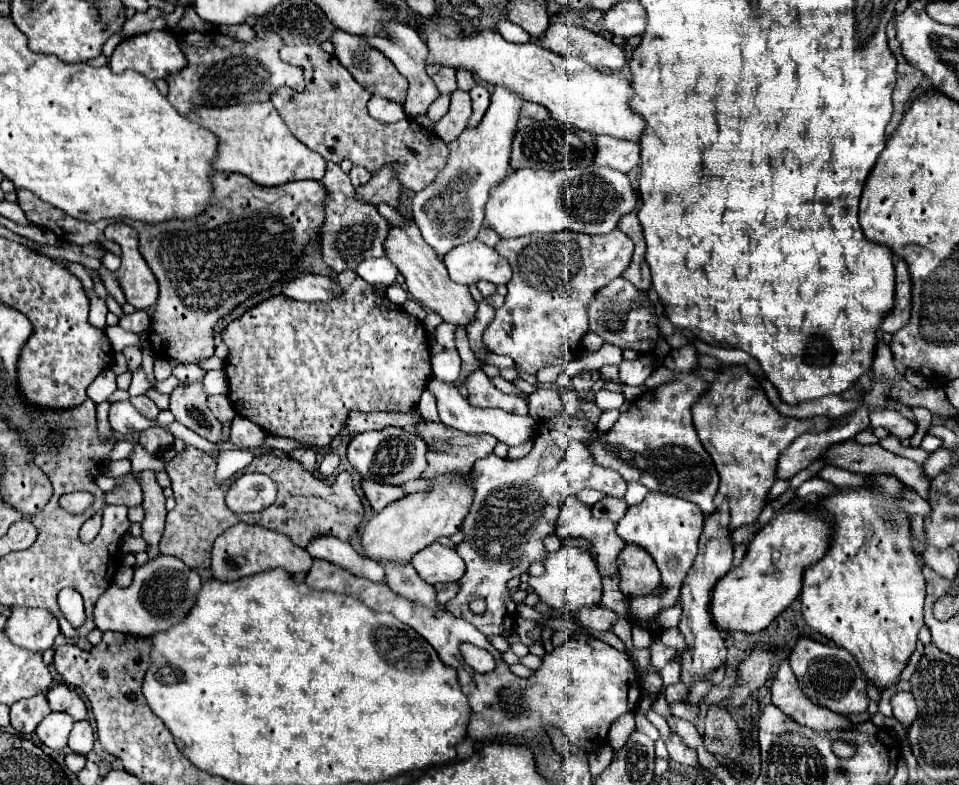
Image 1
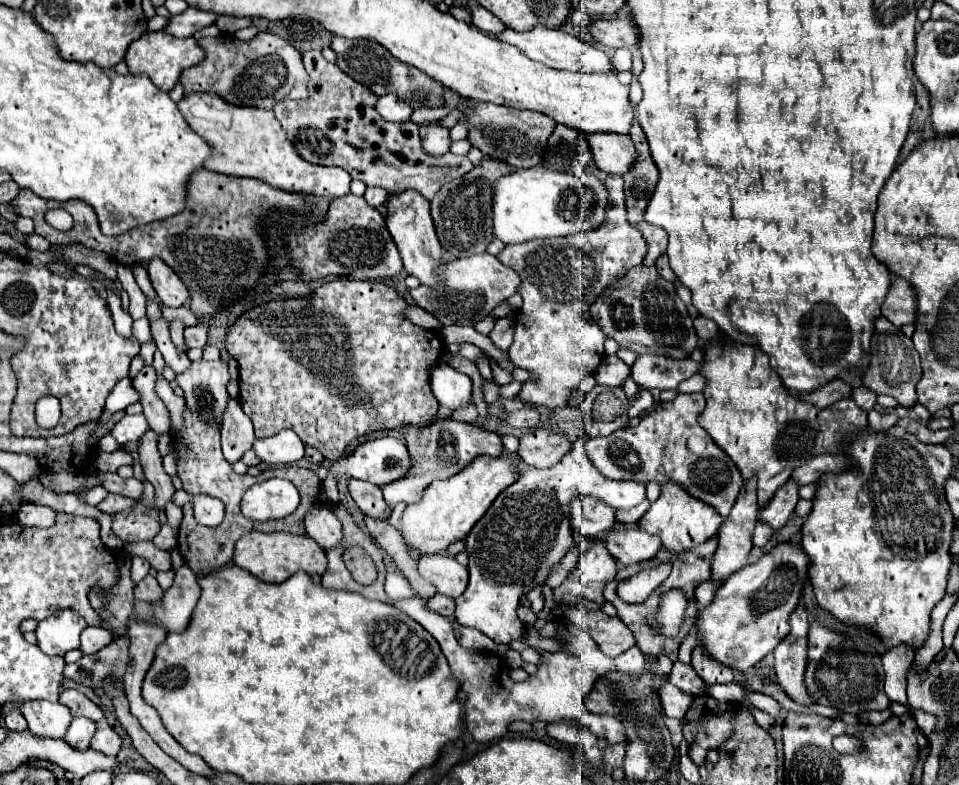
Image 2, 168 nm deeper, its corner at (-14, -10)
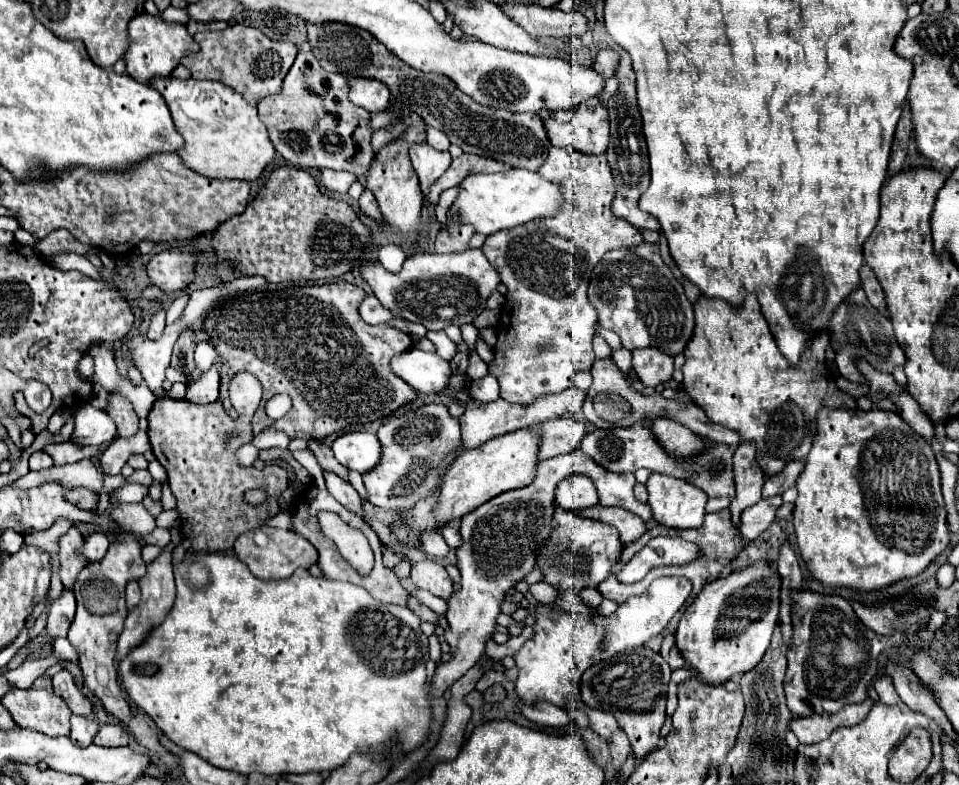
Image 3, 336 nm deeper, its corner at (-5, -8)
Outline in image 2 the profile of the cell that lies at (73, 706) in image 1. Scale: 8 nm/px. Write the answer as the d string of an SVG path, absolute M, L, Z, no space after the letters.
M66 689L64 693L60 693L60 701L70 709L72 717L88 717L94 723L104 719L102 709L96 703L92 703L84 693L80 693L76 689Z

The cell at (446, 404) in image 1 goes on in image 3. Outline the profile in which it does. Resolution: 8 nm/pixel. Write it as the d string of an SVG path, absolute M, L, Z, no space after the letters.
M417 347L393 357L391 369L397 377L421 393L439 393L447 387L451 377L449 361L441 359L437 353L425 353Z

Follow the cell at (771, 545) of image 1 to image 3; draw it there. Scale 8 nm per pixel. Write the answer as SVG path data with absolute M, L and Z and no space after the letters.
M767 561L733 571L705 585L685 609L675 631L677 649L705 685L723 685L735 675L751 671L765 655L779 619L779 575Z

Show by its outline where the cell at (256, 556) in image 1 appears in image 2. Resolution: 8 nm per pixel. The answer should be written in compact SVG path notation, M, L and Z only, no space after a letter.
M252 531L236 541L234 565L238 565L240 569L246 569L260 581L282 583L298 571L304 571L308 575L322 575L326 571L326 553L310 537L300 537L300 535L292 535L292 533Z

